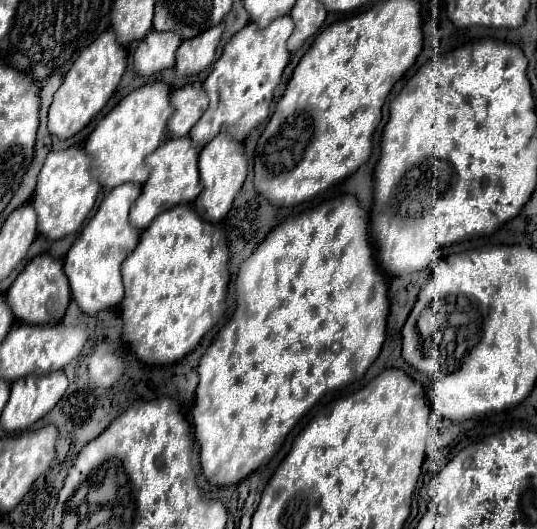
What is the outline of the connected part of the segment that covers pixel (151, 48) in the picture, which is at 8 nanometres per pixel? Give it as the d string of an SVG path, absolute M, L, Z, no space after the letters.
M150 30L134 52L134 72L140 76L152 76L160 70L176 64L176 50L182 38L176 32Z

